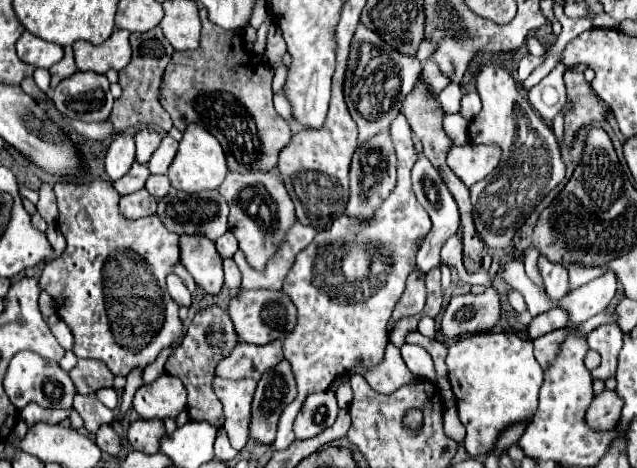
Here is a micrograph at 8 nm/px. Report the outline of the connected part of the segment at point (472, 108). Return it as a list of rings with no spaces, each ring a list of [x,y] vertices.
[[[465,92],[463,100],[461,100],[461,116],[467,120],[473,120],[479,110],[481,110],[481,102],[479,102],[479,94],[477,92]]]

